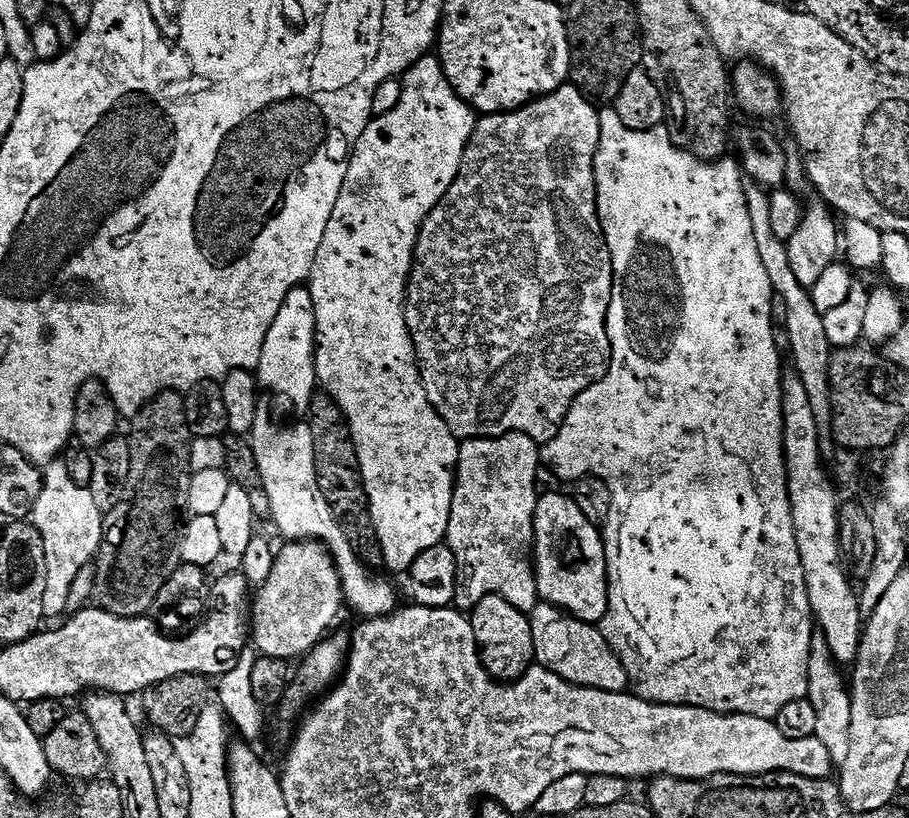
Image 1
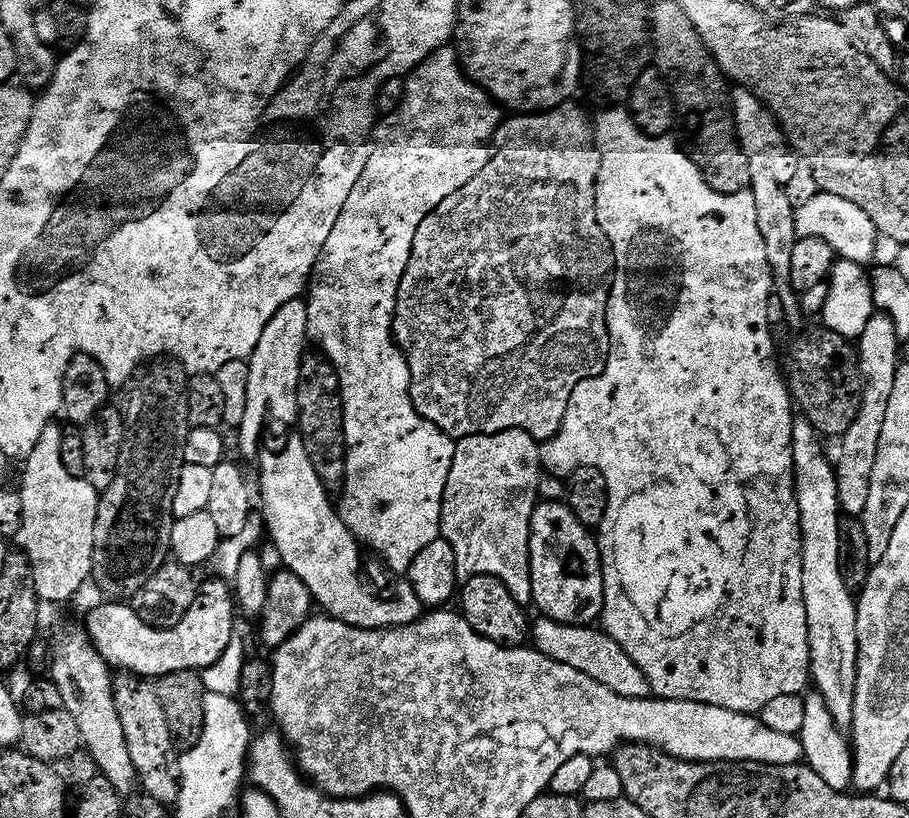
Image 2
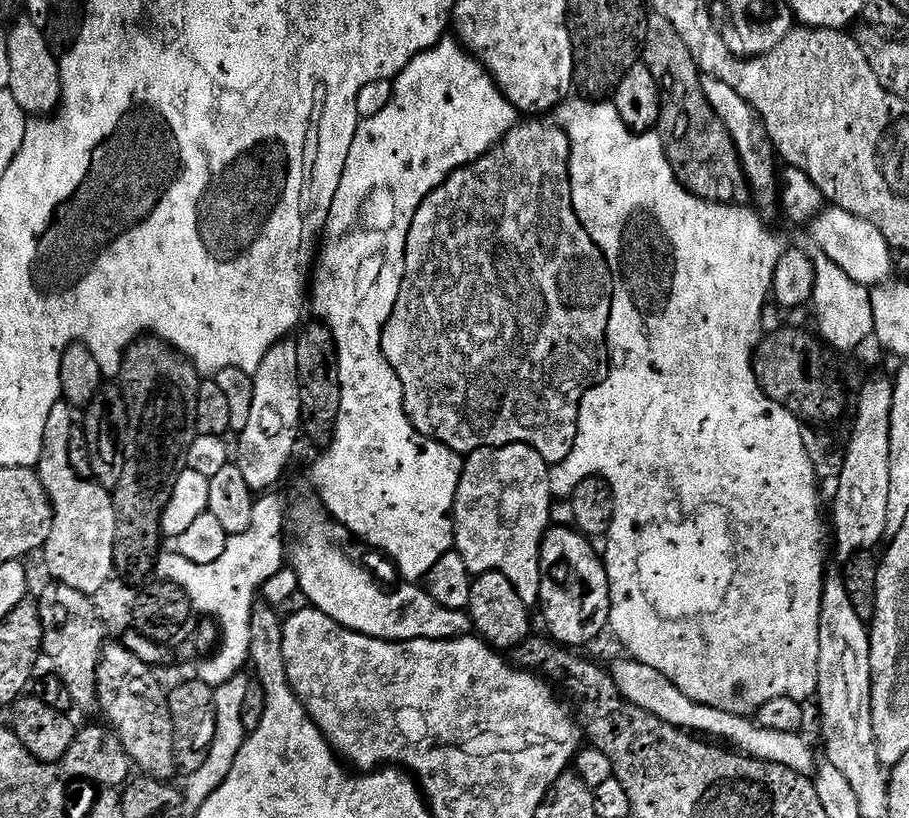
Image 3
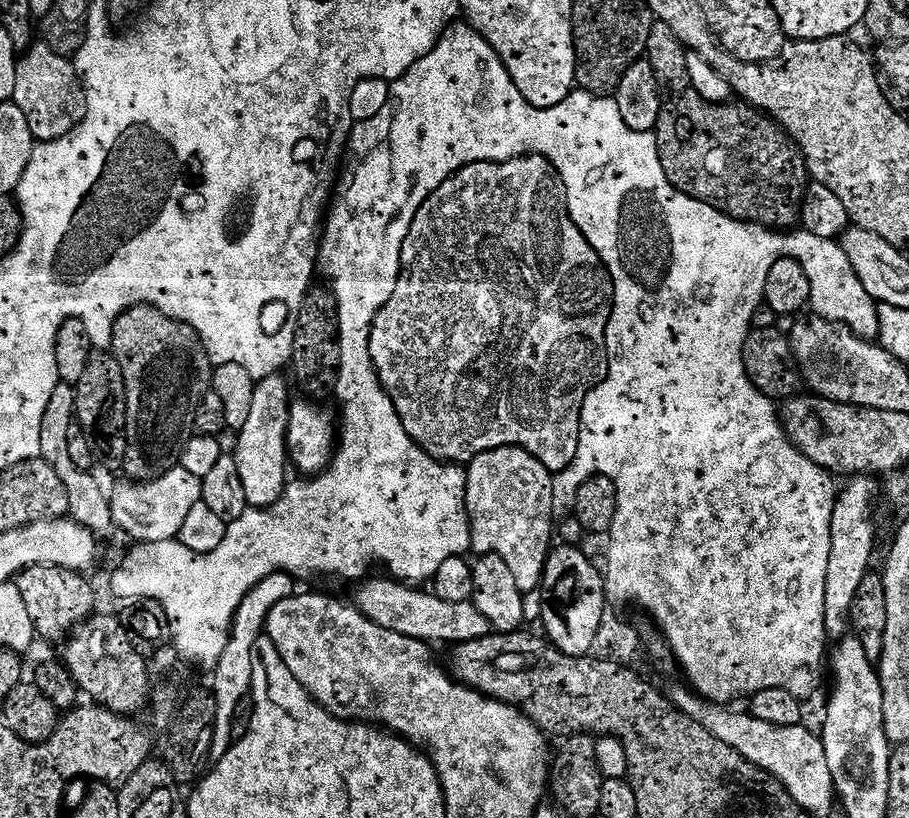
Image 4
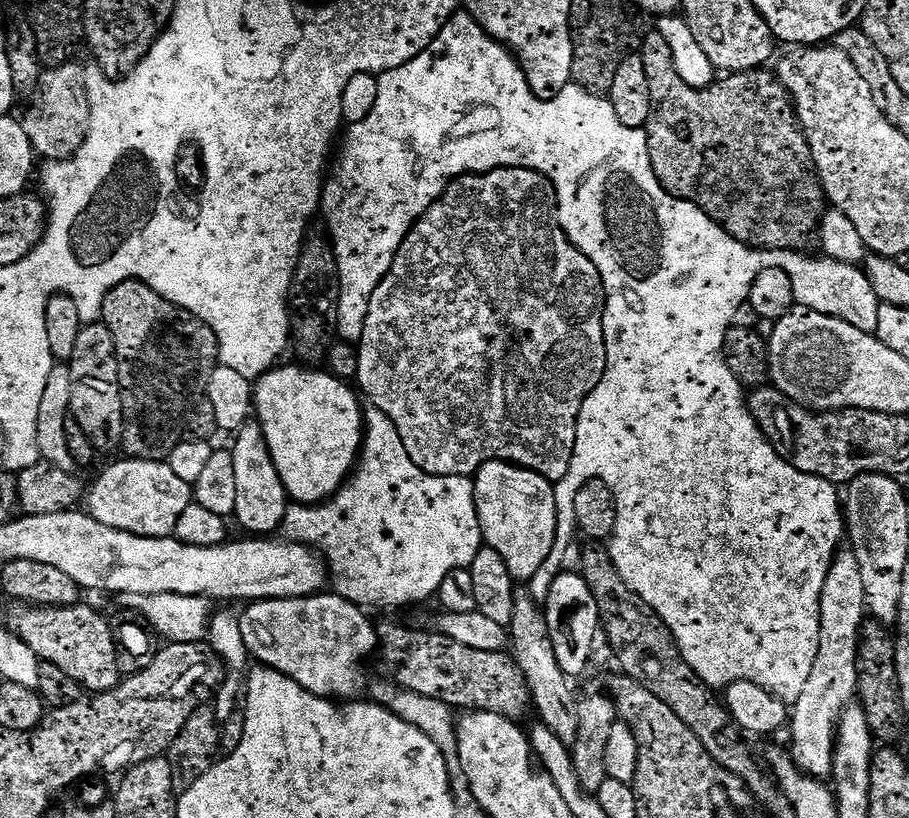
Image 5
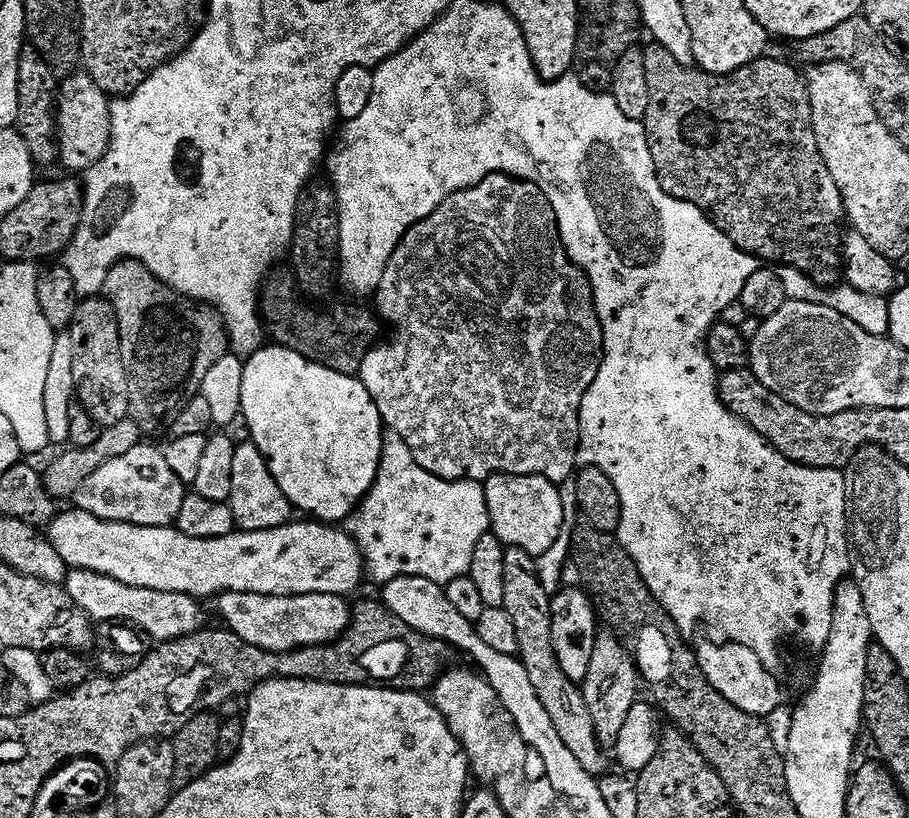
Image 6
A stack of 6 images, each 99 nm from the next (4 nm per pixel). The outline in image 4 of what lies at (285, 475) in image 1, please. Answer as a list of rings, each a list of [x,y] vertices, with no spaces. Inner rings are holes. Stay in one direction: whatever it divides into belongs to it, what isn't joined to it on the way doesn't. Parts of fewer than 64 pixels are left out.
[[[368,578],[359,585],[356,592],[355,607],[370,622],[382,626],[382,630],[394,630],[394,634],[402,634],[411,640],[423,640],[429,645],[448,644],[455,646],[482,640],[493,631],[490,622],[482,615],[482,610],[471,600],[462,602],[446,602],[431,591],[416,592],[415,587],[405,586],[391,578],[372,580]]]

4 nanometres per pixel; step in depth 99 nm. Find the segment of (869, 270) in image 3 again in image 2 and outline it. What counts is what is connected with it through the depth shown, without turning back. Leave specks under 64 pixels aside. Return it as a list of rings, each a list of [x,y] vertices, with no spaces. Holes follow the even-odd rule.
[[[819,190],[813,191],[809,200],[804,200],[795,205],[796,235],[797,237],[809,237],[822,239],[830,245],[839,259],[852,261],[855,264],[869,265],[875,252],[880,235],[867,217],[866,212],[854,202],[846,198]]]

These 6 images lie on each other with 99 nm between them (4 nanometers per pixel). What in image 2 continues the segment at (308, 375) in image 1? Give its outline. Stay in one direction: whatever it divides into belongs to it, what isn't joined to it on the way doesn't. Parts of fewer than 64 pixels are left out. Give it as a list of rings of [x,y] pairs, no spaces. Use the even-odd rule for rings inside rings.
[[[303,299],[286,302],[286,306],[282,306],[274,318],[270,318],[270,326],[266,326],[262,332],[262,342],[258,342],[251,360],[247,361],[250,372],[248,405],[246,416],[238,429],[240,452],[246,459],[255,461],[261,455],[260,439],[264,436],[268,415],[272,415],[280,424],[295,425],[299,421],[298,390],[302,362],[309,347],[307,344],[310,344],[307,303]]]

